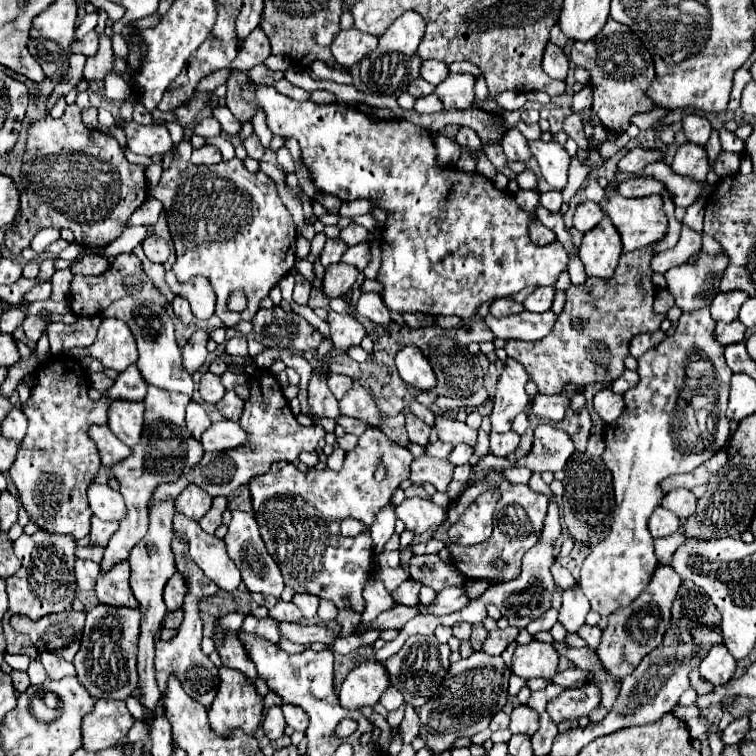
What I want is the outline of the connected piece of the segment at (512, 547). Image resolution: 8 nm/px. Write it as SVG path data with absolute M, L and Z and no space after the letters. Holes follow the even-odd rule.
M491 470L487 474L487 480L475 482L473 486L469 486L467 490L487 490L487 486L501 486L501 494L503 498L497 502L495 514L493 514L493 534L475 546L459 546L453 542L447 542L447 528L449 528L449 518L453 518L453 502L447 508L447 520L443 526L437 528L435 538L443 540L445 546L451 552L453 564L455 568L465 574L467 578L503 578L503 580L511 580L519 574L519 566L521 566L521 558L523 554L537 544L537 540L541 538L541 530L545 524L545 516L547 516L547 496L541 492L535 492L529 488L529 484L511 484L505 476L503 470ZM503 560L505 566L497 568L495 562Z

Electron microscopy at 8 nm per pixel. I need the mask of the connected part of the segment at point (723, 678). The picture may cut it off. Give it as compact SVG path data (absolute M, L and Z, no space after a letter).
M715 644L711 646L711 650L707 652L707 656L701 660L699 664L699 672L705 680L709 680L711 684L725 684L733 678L737 670L737 664L735 660L731 658L729 650L721 644Z

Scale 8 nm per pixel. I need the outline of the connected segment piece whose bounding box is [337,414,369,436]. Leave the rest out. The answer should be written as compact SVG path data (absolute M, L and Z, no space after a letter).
M343 414L337 418L337 424L343 426L345 432L347 434L353 434L353 436L361 436L369 428L369 424L365 426L363 420L355 420L355 418L349 418L349 416L343 416Z

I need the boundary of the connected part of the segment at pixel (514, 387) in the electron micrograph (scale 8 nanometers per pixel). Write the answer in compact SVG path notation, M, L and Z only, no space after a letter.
M513 358L505 360L503 374L497 382L493 412L491 412L491 428L495 432L511 430L511 422L519 412L525 412L529 406L529 396L525 392L525 384L529 382L529 374L521 362Z

